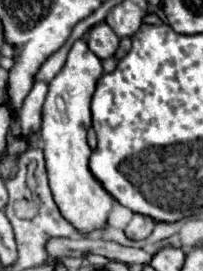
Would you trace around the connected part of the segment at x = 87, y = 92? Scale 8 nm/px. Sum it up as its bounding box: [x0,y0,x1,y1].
[42,40,112,234]

